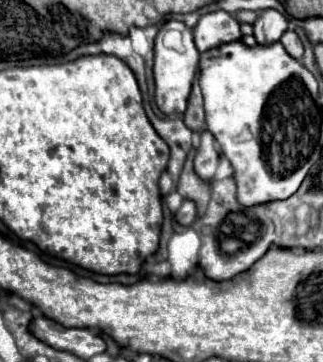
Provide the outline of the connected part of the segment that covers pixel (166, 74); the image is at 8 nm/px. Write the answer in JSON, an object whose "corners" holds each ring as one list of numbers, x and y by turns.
{"corners":[[167,20,155,38,155,66,153,66,155,102,163,114,171,116,185,112,197,66,199,66,199,50,195,48,191,28,187,28,179,20]]}

